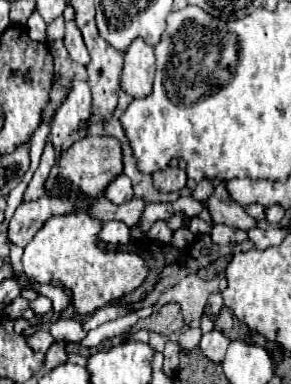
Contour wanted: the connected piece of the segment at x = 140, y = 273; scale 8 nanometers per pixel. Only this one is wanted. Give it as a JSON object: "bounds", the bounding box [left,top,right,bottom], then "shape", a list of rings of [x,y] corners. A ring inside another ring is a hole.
{"bounds":[23,178,149,314],"shape":[[[57,178],[57,186],[51,188],[47,194],[51,198],[81,200],[81,206],[69,214],[51,216],[33,236],[33,240],[25,246],[23,270],[33,282],[47,284],[57,280],[65,290],[70,292],[70,304],[79,314],[91,314],[97,308],[103,308],[113,300],[119,300],[123,294],[129,294],[143,284],[149,272],[145,260],[135,252],[119,252],[119,250],[105,248],[99,240],[103,222],[89,214],[89,200],[101,198],[103,194],[87,196],[81,192],[73,192],[71,182],[61,182],[61,178]]]}

